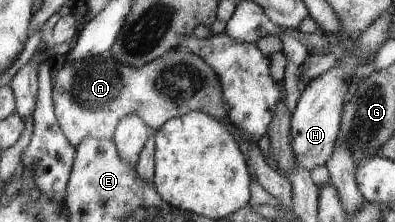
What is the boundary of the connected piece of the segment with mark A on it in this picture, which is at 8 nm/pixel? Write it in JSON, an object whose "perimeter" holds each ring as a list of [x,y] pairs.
{"perimeter":[[[181,48],[166,52],[165,55],[141,68],[122,64],[110,50],[106,50],[97,58],[66,62],[61,69],[58,69],[54,78],[53,101],[56,104],[56,116],[62,132],[75,148],[82,143],[82,140],[90,137],[113,139],[118,124],[125,119],[126,114],[132,114],[132,112],[138,114],[151,130],[156,131],[171,119],[186,115],[191,111],[209,113],[218,120],[226,118],[229,114],[221,78],[218,77],[216,70],[196,53]]]}

